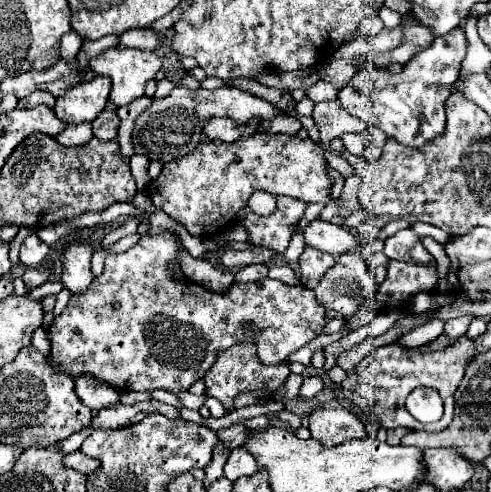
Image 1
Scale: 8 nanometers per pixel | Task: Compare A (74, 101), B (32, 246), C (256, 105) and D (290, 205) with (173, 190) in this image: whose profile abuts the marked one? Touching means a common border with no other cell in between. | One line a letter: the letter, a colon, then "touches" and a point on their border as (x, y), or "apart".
A: apart
B: apart
C: touches (185, 155)
D: touches (293, 198)

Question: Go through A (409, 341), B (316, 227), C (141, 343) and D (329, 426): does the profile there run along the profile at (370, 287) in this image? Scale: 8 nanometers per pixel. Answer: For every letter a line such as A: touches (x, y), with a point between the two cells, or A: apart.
A: apart
B: touches (348, 252)
C: touches (319, 302)
D: apart

